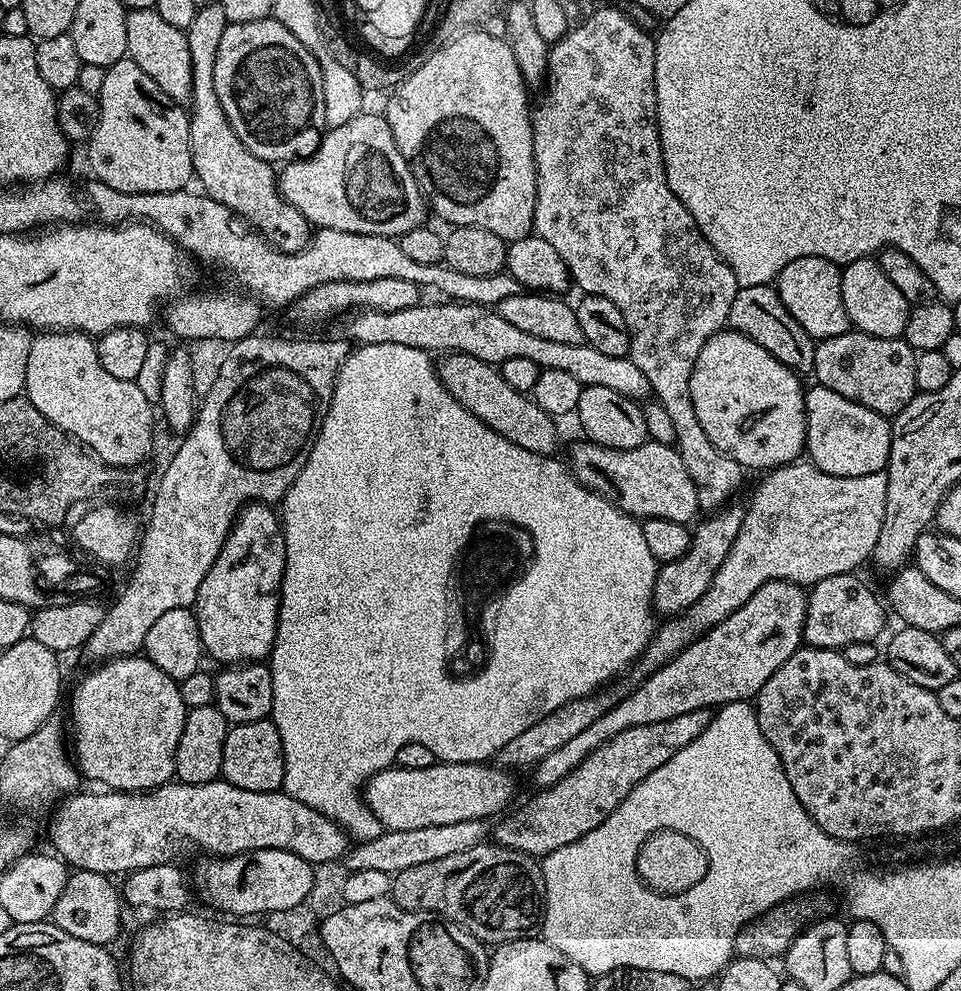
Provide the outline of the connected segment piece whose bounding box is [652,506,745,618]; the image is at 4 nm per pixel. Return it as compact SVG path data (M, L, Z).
M725 506L713 511L709 515L712 516L709 520L701 519L691 529L692 543L684 556L659 565L652 603L661 617L679 616L681 612L694 606L694 602L698 602L698 598L702 598L706 590L710 590L714 582L714 574L718 574L718 566L726 562L726 554L730 554L730 546L734 546L734 538L738 538L738 530L742 530L745 509L732 507Z

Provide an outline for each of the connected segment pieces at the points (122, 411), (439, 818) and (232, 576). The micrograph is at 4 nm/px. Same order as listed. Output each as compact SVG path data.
M45 332L33 335L30 358L26 358L26 382L23 395L55 428L60 428L79 441L104 464L114 468L132 469L143 465L152 448L153 401L138 390L134 380L119 380L98 362L96 340L87 332Z
M437 762L426 766L426 770L393 766L383 768L378 774L371 776L362 789L362 795L370 815L380 822L381 829L398 831L428 826L451 826L456 822L488 820L496 815L499 817L516 792L512 775L511 771L488 762Z
M249 502L240 509L240 515L236 517L236 522L232 525L232 531L228 533L224 548L218 554L214 566L210 566L206 578L202 578L202 586L196 595L194 611L196 614L196 621L198 622L200 637L204 643L204 651L209 657L213 656L213 658L220 663L220 666L235 666L237 664L263 661L265 657L271 653L272 647L274 646L276 623L278 622L278 614L280 613L280 587L282 586L284 567L286 566L286 546L284 545L284 534L281 521L278 519L277 513L275 516L272 511L273 509L263 502Z

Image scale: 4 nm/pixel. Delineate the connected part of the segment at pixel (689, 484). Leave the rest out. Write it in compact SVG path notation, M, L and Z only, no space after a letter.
M587 438L581 441L572 448L572 475L590 491L617 504L627 516L669 519L687 526L697 519L696 512L701 511L698 490L686 462L682 462L673 445L648 440L633 448L607 448Z

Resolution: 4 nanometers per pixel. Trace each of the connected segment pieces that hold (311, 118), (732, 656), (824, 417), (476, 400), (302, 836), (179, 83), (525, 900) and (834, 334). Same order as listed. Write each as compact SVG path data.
M269 18L229 24L218 47L214 86L218 90L218 102L222 102L222 110L226 110L226 118L234 134L242 138L250 154L269 162L291 162L312 156L320 148L320 140L326 131L322 68L317 53L298 42L298 38L294 38L282 22Z
M768 580L766 586L762 586L750 598L750 602L734 610L734 614L730 614L703 636L696 637L688 647L682 649L670 662L662 665L657 672L645 675L644 681L629 696L621 695L618 703L610 710L606 710L602 718L594 718L594 722L590 722L590 726L586 726L582 734L577 734L576 737L570 738L570 742L558 746L558 750L546 754L546 758L542 758L531 769L532 780L537 784L535 787L543 790L554 786L562 778L566 778L566 774L582 766L582 762L591 752L610 742L614 734L622 734L622 730L630 730L634 726L646 726L654 722L666 722L670 718L678 718L678 714L690 714L690 710L703 708L712 710L717 706L736 704L740 700L751 701L760 693L762 686L770 682L770 674L774 674L774 670L778 670L778 666L782 666L782 662L790 658L790 654L794 654L801 648L807 605L808 598L801 585L791 584L789 580Z
M821 384L807 389L804 409L806 410L806 442L804 443L806 456L818 470L842 478L858 478L862 474L874 474L887 469L893 423L889 417L878 414L858 402L850 402L850 398L842 398L842 394L834 394L834 390Z
M450 352L439 357L438 371L442 386L447 392L466 410L470 410L474 418L490 426L490 430L502 434L502 438L514 442L514 446L522 446L522 450L530 450L543 456L555 457L557 455L556 447L560 444L560 432L556 429L557 421L550 414L546 414L546 410L536 405L531 395L514 390L514 386L510 386L510 382L506 382L506 378L500 373L499 367L482 362L478 358L470 358L470 354Z
M221 778L205 784L169 782L147 792L84 791L77 790L55 805L52 821L48 824L51 851L73 869L94 870L109 878L115 877L115 872L127 874L146 866L179 861L179 856L186 855L188 848L197 848L200 854L212 858L236 856L240 852L254 850L286 850L290 854L298 854L298 858L313 866L339 861L339 856L345 851L344 856L350 848L350 837L339 824L326 818L326 814L306 806L306 802L290 798L290 794L283 790L242 790Z
M134 8L126 18L127 59L133 60L138 70L146 70L154 82L176 104L187 105L192 98L190 78L190 49L187 46L187 31L178 26L169 26L155 8Z
M483 842L461 853L449 854L446 858L411 866L391 877L392 901L402 910L411 912L435 912L462 926L471 936L476 936L488 946L505 944L507 940L523 940L537 931L544 914L544 870L533 857L512 848L501 848L495 842Z
M794 258L790 266L786 266L777 274L774 287L778 298L782 298L782 306L790 310L794 322L806 330L813 340L819 342L826 338L838 338L838 334L850 331L846 306L842 306L841 265L830 262L826 258Z

